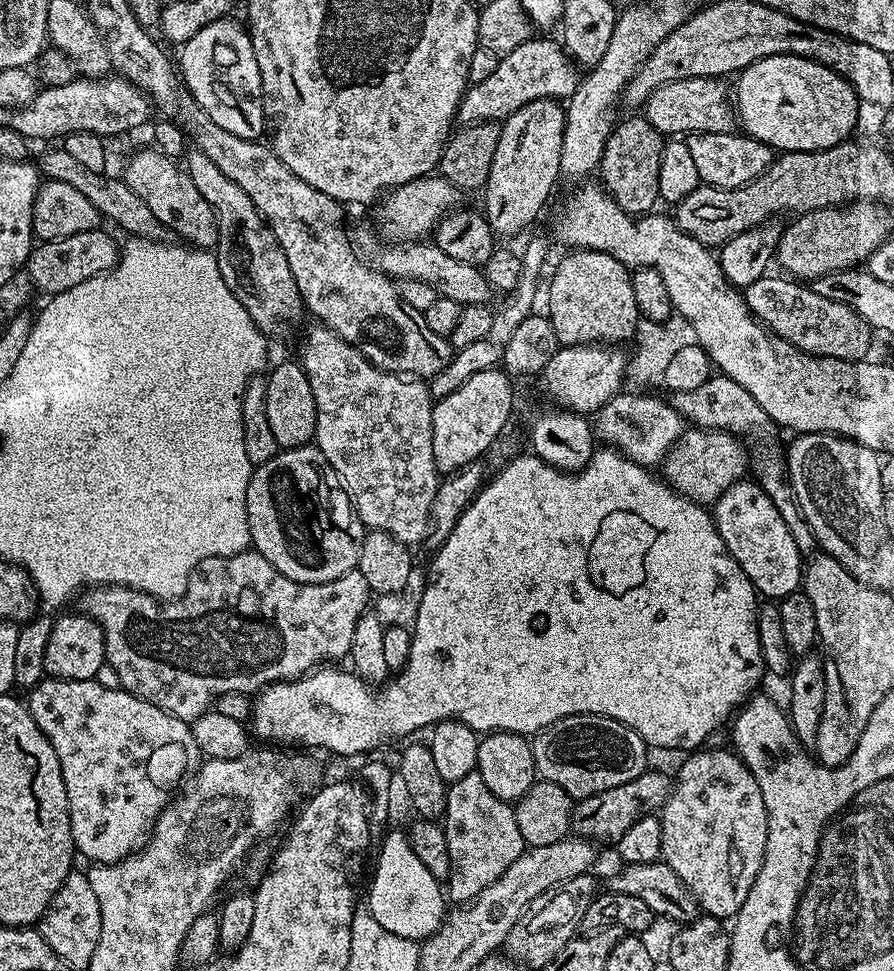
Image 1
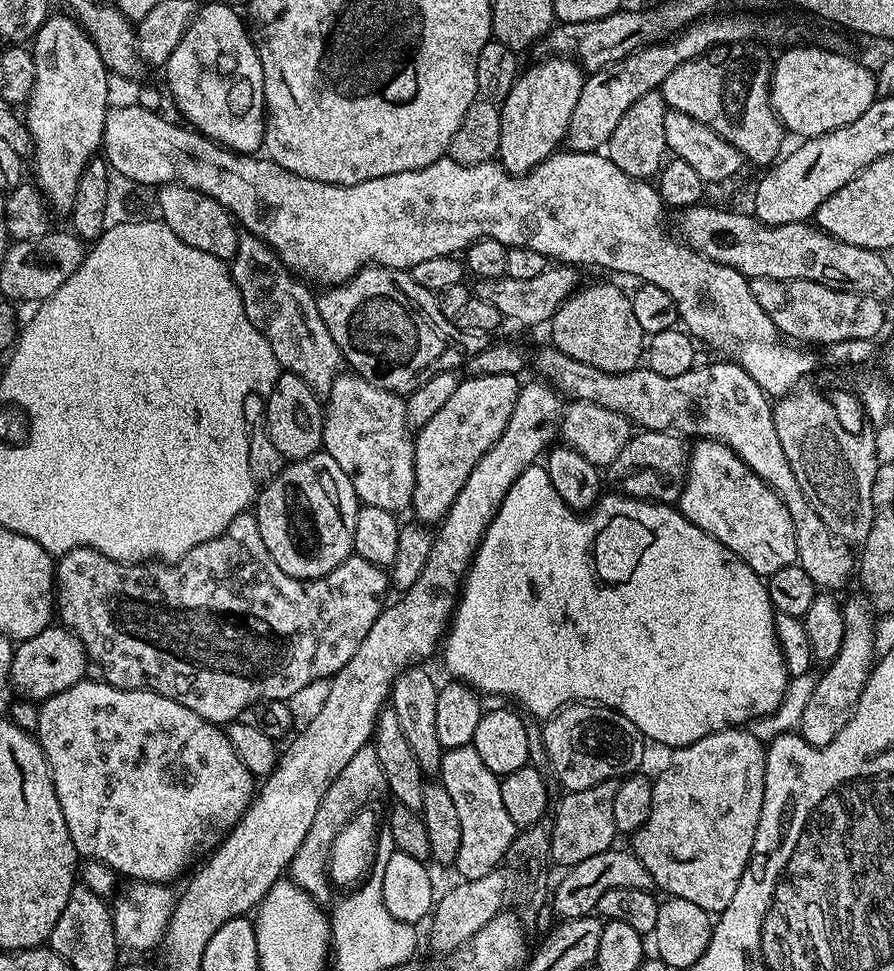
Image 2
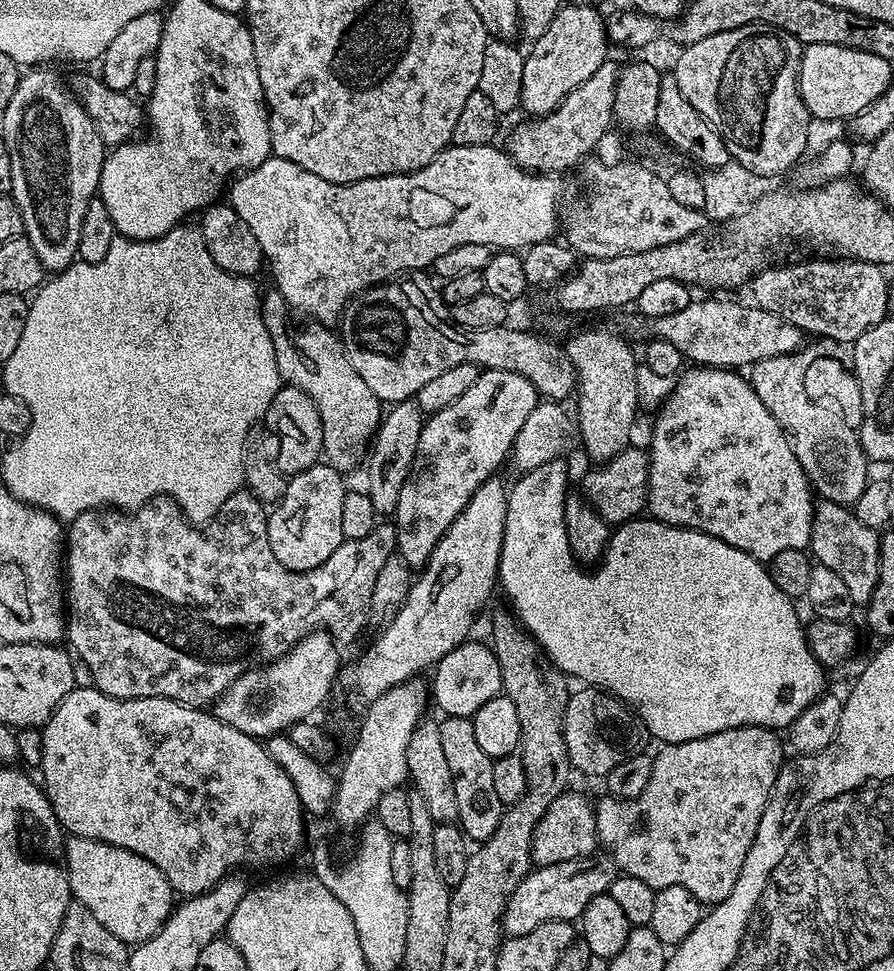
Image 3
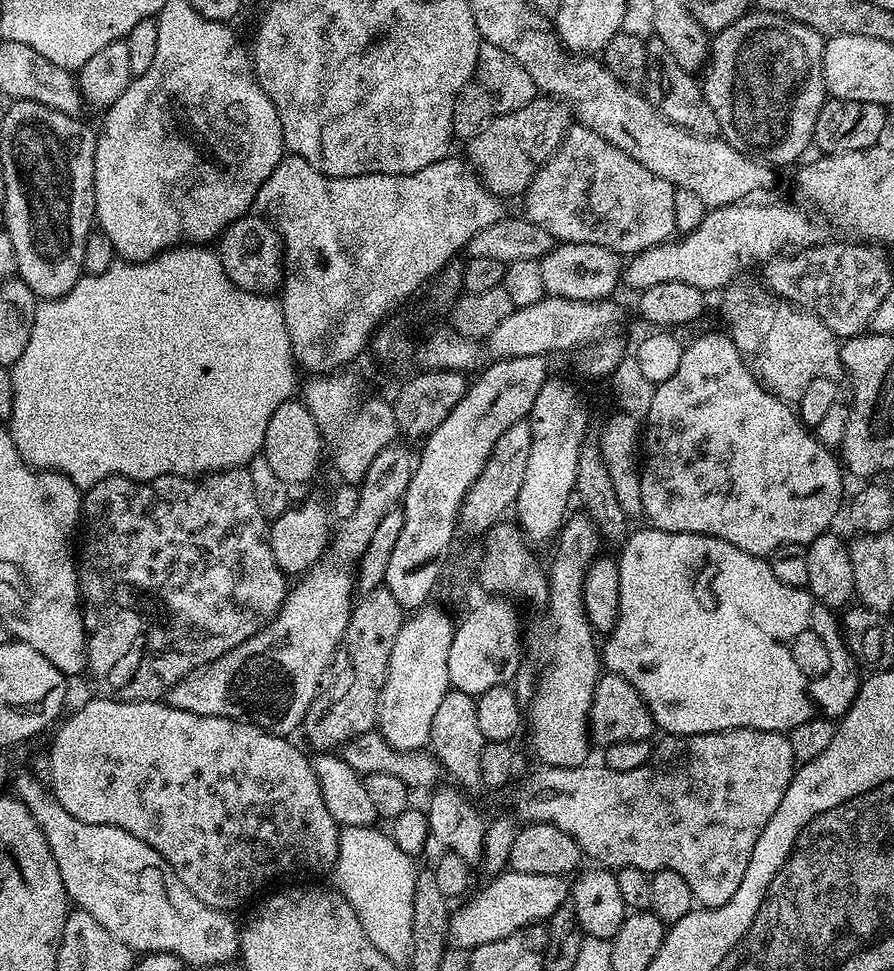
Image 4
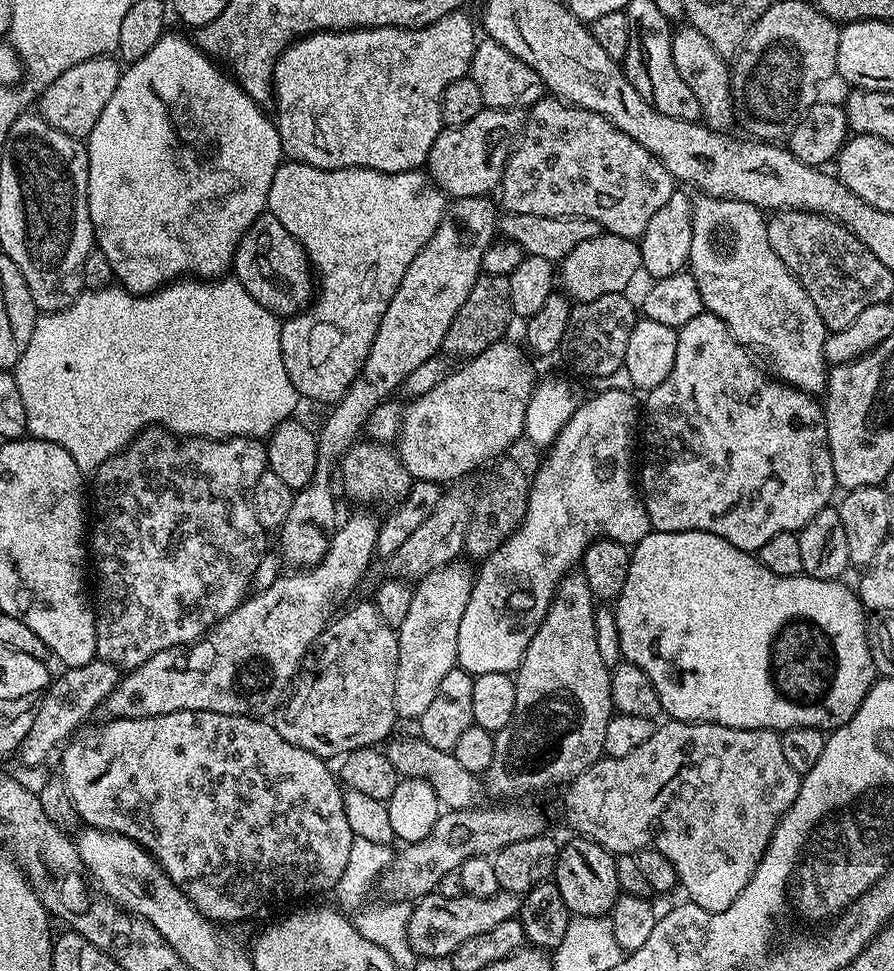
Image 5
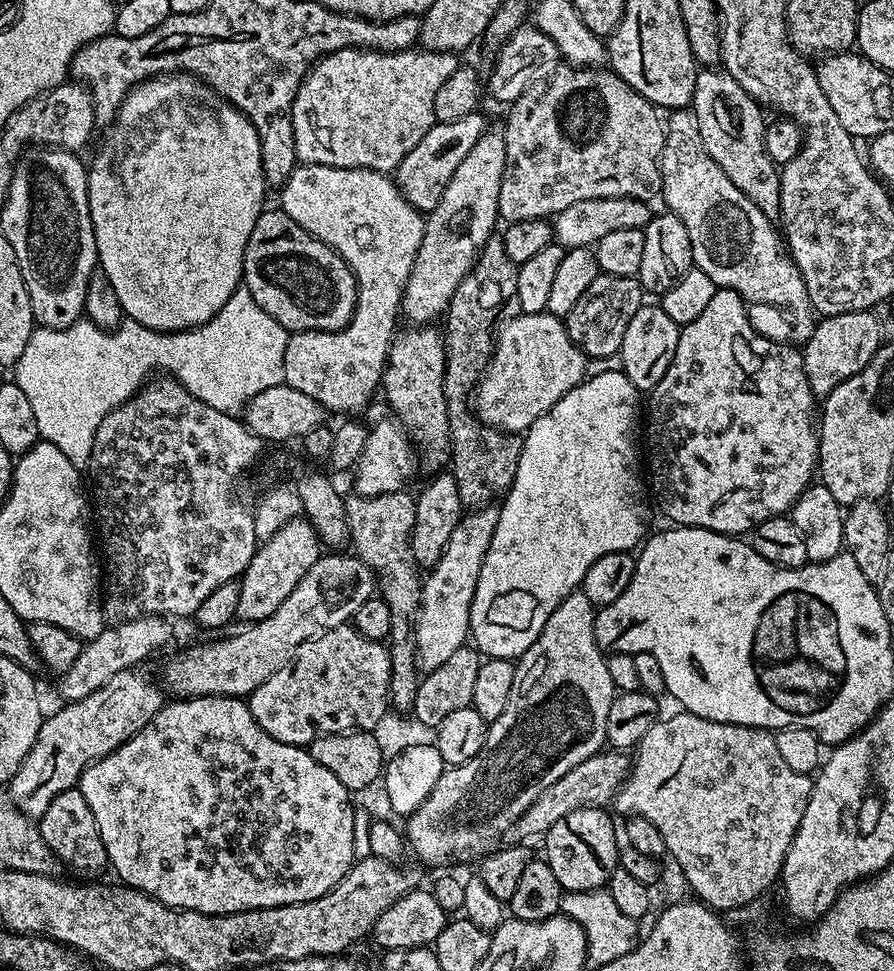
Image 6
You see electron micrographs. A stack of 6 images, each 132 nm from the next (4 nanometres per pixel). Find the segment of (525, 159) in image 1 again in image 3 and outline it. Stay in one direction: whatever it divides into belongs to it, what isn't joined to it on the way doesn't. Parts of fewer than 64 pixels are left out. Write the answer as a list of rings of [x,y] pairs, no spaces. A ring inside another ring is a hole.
[[[565,3],[558,10],[554,22],[550,22],[550,27],[546,29],[546,34],[542,34],[538,39],[531,41],[524,57],[522,66],[522,94],[520,95],[520,108],[528,111],[529,117],[535,118],[550,114],[561,104],[570,94],[570,90],[578,90],[582,82],[586,82],[609,59],[608,48],[610,41],[605,17],[600,17],[600,12],[596,8],[591,8],[588,4],[568,4]]]

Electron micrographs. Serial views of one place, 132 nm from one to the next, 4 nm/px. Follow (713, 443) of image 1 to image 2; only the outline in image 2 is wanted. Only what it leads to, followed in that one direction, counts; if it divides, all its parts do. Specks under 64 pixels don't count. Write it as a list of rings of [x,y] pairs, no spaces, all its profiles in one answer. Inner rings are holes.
[[[640,430],[629,440],[622,454],[608,464],[606,476],[620,487],[617,489],[623,495],[631,499],[675,505],[684,488],[684,477],[688,474],[689,455],[689,445],[676,433]]]

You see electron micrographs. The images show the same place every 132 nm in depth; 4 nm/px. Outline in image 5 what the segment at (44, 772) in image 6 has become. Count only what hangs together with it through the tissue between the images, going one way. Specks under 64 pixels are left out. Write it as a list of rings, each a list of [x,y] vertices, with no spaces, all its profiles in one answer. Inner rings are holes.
[[[356,510],[348,521],[341,523],[337,527],[336,533],[332,535],[330,546],[326,550],[326,554],[318,564],[313,564],[303,570],[289,571],[289,576],[280,576],[276,581],[274,579],[268,582],[264,588],[253,591],[251,595],[245,599],[243,604],[239,604],[229,616],[223,616],[213,628],[208,629],[207,636],[199,639],[194,644],[187,647],[167,648],[158,654],[154,654],[154,658],[150,658],[146,662],[142,662],[142,666],[131,669],[127,673],[128,676],[121,679],[113,689],[111,695],[106,701],[106,709],[108,708],[108,716],[119,718],[122,716],[157,716],[158,714],[170,714],[171,712],[221,712],[222,714],[234,714],[235,716],[251,716],[253,714],[268,714],[273,710],[279,709],[283,705],[286,697],[289,695],[290,689],[293,687],[292,679],[300,672],[300,663],[304,660],[304,655],[308,652],[308,647],[312,643],[319,641],[325,635],[326,629],[333,619],[332,599],[335,598],[336,592],[352,592],[356,588],[356,583],[363,578],[368,572],[368,567],[372,564],[372,555],[377,555],[378,545],[380,543],[380,520],[372,517],[368,510]]]

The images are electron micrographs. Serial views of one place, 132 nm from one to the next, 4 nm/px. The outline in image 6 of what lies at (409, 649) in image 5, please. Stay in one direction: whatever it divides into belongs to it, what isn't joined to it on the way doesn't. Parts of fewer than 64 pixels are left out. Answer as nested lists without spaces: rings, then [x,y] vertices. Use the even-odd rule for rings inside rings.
[[[496,506],[465,511],[458,526],[454,526],[454,534],[450,534],[450,542],[446,542],[442,550],[442,558],[427,573],[420,589],[420,614],[414,620],[416,659],[421,669],[442,666],[454,650],[465,647],[470,636],[470,610],[478,574],[482,574],[482,562],[486,562],[486,550],[490,550],[490,538],[494,538],[499,517]]]

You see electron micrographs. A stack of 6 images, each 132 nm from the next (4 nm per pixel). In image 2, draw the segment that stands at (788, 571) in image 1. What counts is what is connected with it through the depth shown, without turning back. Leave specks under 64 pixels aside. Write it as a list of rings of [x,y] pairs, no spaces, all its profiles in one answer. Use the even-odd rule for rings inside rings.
[[[704,438],[691,445],[688,474],[684,477],[678,507],[698,530],[722,542],[726,550],[738,554],[750,570],[762,577],[772,576],[784,566],[796,563],[794,522],[782,498],[727,444]]]

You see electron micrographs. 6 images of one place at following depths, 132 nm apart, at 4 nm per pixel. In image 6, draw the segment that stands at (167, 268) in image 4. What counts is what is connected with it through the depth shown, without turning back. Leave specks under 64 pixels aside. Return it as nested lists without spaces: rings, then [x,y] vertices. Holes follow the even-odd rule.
[[[241,286],[234,290],[230,302],[226,302],[226,306],[222,306],[222,310],[218,310],[218,314],[214,314],[214,318],[210,318],[207,324],[201,324],[198,328],[188,328],[185,332],[159,332],[158,330],[150,330],[146,326],[142,326],[130,319],[125,319],[123,324],[119,324],[118,327],[111,330],[100,328],[87,318],[77,320],[75,324],[71,324],[68,328],[37,327],[32,333],[30,342],[26,342],[26,348],[14,366],[14,372],[16,372],[14,382],[21,390],[25,391],[26,398],[29,399],[30,406],[33,407],[34,418],[37,419],[41,439],[54,446],[58,446],[62,454],[65,454],[66,458],[70,459],[76,468],[83,469],[87,467],[88,460],[92,456],[94,434],[97,433],[97,428],[101,425],[102,418],[110,410],[114,410],[119,405],[124,404],[125,401],[132,399],[149,379],[149,376],[152,374],[150,373],[151,370],[158,368],[166,371],[163,373],[170,375],[173,379],[179,381],[180,384],[186,386],[188,392],[194,394],[200,401],[204,401],[207,405],[213,406],[215,409],[222,410],[223,412],[236,414],[243,409],[250,396],[283,383],[285,376],[285,354],[289,335],[288,329],[281,326],[278,322],[274,322],[274,318],[270,318],[270,314],[266,314],[266,310],[262,310],[262,306],[258,306],[258,302],[254,302],[254,294],[250,294],[248,288]]]

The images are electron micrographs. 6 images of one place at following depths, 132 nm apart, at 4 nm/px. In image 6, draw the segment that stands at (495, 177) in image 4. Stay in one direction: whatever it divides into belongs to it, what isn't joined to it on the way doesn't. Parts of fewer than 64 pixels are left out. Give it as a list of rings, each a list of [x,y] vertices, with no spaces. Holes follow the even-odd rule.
[[[474,111],[458,122],[433,124],[426,138],[422,138],[422,142],[418,142],[418,146],[414,146],[414,150],[410,150],[410,154],[406,154],[406,158],[402,158],[400,165],[395,168],[394,179],[397,188],[406,198],[406,202],[410,202],[421,214],[432,212],[434,206],[438,206],[442,190],[446,190],[454,170],[458,170],[462,158],[466,158],[466,154],[474,150],[478,138],[482,138],[486,123],[484,124],[480,115],[479,111]]]

